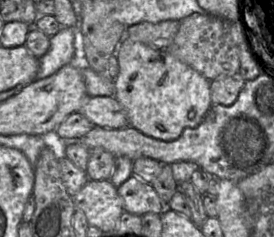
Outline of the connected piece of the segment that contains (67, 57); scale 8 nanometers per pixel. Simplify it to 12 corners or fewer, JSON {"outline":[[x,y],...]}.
{"outline":[[61,27],[39,58],[35,80],[76,59],[75,30]]}

